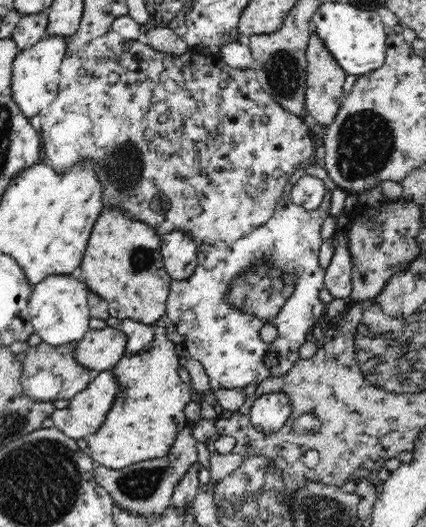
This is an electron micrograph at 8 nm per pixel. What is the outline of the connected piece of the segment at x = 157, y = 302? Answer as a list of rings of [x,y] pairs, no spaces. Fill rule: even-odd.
[[[118,207],[103,211],[94,223],[80,267],[82,274],[79,280],[83,281],[88,289],[96,292],[98,296],[108,302],[109,314],[112,317],[118,319],[130,318],[151,325],[164,317],[173,280],[167,273],[164,257],[162,256],[161,235],[157,233],[157,229],[154,227],[129,217]]]

